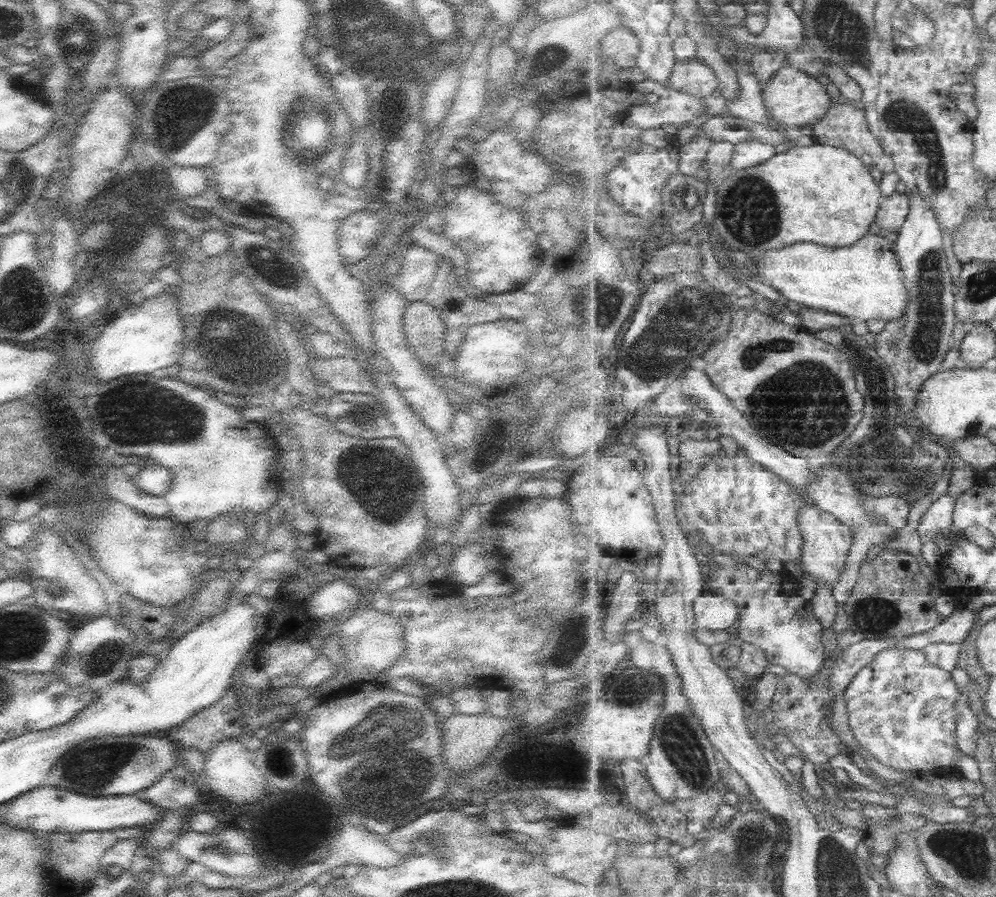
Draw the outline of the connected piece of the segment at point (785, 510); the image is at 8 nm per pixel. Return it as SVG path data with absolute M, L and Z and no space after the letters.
M741 449L738 451L737 456L734 458L729 458L724 455L721 458L716 459L708 463L704 469L694 476L694 484L692 482L688 485L690 488L686 490L686 496L678 500L678 516L683 530L686 530L690 534L689 539L692 544L697 544L700 549L700 538L705 540L714 550L713 554L728 554L738 559L754 559L756 556L764 558L764 560L770 560L770 558L776 558L782 560L785 564L790 561L801 560L802 553L805 548L805 537L801 531L801 512L805 510L806 507L810 506L812 503L800 489L795 488L792 484L789 483L784 477L778 476L778 473L772 472L769 469L765 468L764 464L760 464L755 460L752 460L752 457L748 454L747 450Z

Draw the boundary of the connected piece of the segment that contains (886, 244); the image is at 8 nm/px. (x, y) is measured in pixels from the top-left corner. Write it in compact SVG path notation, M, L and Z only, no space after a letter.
M868 234L852 246L832 248L820 244L796 244L790 248L764 253L759 258L757 272L768 279L768 283L788 301L801 307L826 310L828 313L846 316L855 321L893 320L906 316L910 306L910 289L906 287L906 274L902 269L900 256L896 251L896 242L885 237Z

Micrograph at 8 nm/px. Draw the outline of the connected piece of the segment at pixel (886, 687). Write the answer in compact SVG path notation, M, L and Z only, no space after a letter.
M896 646L880 652L874 662L865 666L864 670L855 676L845 693L845 700L855 738L880 763L898 772L918 771L941 776L961 776L956 767L960 756L958 751L961 750L957 738L960 720L957 702L961 694L952 674L932 664L922 649Z

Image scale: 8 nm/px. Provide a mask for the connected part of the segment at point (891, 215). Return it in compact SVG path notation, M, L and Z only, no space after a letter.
M897 190L889 197L885 197L877 218L879 228L898 233L909 217L912 208L911 201L908 194Z

